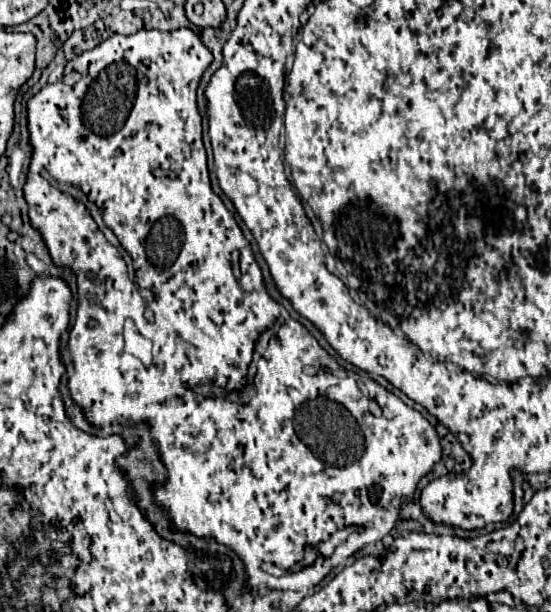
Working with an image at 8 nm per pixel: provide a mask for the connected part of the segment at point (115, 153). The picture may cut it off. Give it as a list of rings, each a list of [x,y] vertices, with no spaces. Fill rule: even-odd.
[[[179,28],[179,30],[173,30],[173,32],[161,32],[161,30],[139,30],[137,34],[131,34],[131,36],[115,34],[115,36],[107,38],[107,40],[103,40],[101,44],[97,44],[95,48],[83,52],[81,56],[69,60],[67,66],[65,66],[65,76],[63,76],[63,80],[57,82],[57,84],[47,84],[47,86],[43,86],[43,88],[41,88],[33,98],[29,98],[29,102],[27,102],[27,130],[29,130],[29,144],[31,144],[33,152],[31,152],[29,174],[27,174],[27,180],[25,180],[25,186],[23,186],[23,194],[25,194],[27,206],[29,206],[29,210],[27,210],[27,214],[29,214],[29,222],[31,222],[31,226],[33,226],[35,230],[39,230],[39,234],[41,234],[41,238],[43,238],[43,242],[45,242],[49,254],[51,254],[53,264],[57,264],[57,266],[61,266],[61,268],[69,268],[69,270],[73,270],[73,274],[75,274],[75,278],[77,278],[77,302],[79,302],[79,306],[77,306],[75,324],[69,328],[69,340],[67,340],[67,346],[69,346],[69,352],[71,352],[71,360],[73,360],[75,372],[69,376],[69,380],[67,380],[67,388],[69,388],[69,394],[71,394],[73,402],[83,410],[87,422],[93,424],[95,428],[99,428],[99,426],[103,428],[103,426],[107,426],[107,424],[127,424],[127,426],[135,426],[135,424],[139,424],[139,422],[147,422],[147,424],[149,424],[151,438],[155,440],[155,444],[157,444],[157,452],[159,452],[159,458],[161,458],[161,462],[165,464],[165,470],[167,470],[167,478],[165,478],[165,482],[163,482],[163,484],[153,484],[153,500],[155,500],[159,506],[163,506],[163,508],[167,510],[167,518],[169,518],[173,530],[189,532],[189,534],[195,534],[197,538],[213,538],[213,540],[217,540],[219,544],[225,544],[227,548],[231,548],[231,550],[241,558],[243,568],[245,568],[245,574],[247,574],[247,582],[245,582],[245,586],[247,586],[255,596],[261,596],[261,594],[265,594],[265,592],[269,592],[269,590],[309,590],[309,588],[317,586],[317,584],[319,584],[319,582],[329,574],[329,570],[333,570],[333,568],[335,568],[337,564],[341,564],[345,558],[349,558],[351,554],[355,554],[355,552],[361,550],[363,546],[381,540],[383,536],[387,536],[387,534],[391,532],[391,528],[393,528],[395,522],[397,522],[399,510],[401,510],[407,502],[411,502],[413,492],[415,492],[415,488],[417,488],[417,482],[419,482],[419,480],[421,480],[421,478],[423,478],[423,476],[425,476],[425,474],[427,474],[427,472],[429,472],[429,470],[431,470],[431,468],[441,460],[441,442],[439,442],[439,436],[437,436],[435,428],[433,428],[433,426],[431,426],[431,424],[429,424],[429,422],[427,422],[427,420],[425,420],[425,418],[423,418],[415,408],[407,406],[407,404],[405,404],[403,400],[399,400],[393,392],[381,388],[379,384],[367,384],[367,394],[369,394],[369,396],[365,396],[365,392],[363,392],[363,390],[359,388],[359,384],[357,384],[357,378],[351,376],[351,374],[347,374],[347,372],[337,364],[337,360],[333,360],[333,358],[331,358],[331,356],[329,356],[329,354],[319,346],[319,342],[317,342],[317,340],[307,332],[307,328],[305,328],[303,324],[299,324],[297,320],[293,320],[293,318],[289,316],[289,312],[287,312],[283,306],[279,306],[279,304],[277,304],[269,294],[267,294],[265,284],[263,284],[261,270],[259,270],[259,266],[257,266],[257,262],[255,262],[255,258],[253,258],[253,252],[251,252],[249,242],[243,238],[243,232],[241,232],[241,228],[237,226],[235,218],[233,218],[231,212],[225,208],[225,204],[221,202],[221,198],[211,190],[211,182],[209,182],[207,158],[205,158],[205,148],[203,148],[203,140],[201,140],[201,116],[199,116],[199,110],[197,110],[197,86],[199,86],[199,80],[201,80],[203,72],[207,70],[207,66],[209,66],[211,62],[213,62],[213,54],[205,48],[205,44],[201,42],[201,38],[199,38],[191,28]],[[79,100],[83,100],[83,102],[81,102],[83,124],[85,124],[87,128],[91,128],[93,132],[97,132],[97,136],[101,136],[101,138],[109,138],[109,136],[111,136],[111,140],[95,140],[95,136],[91,136],[91,132],[87,132],[87,128],[83,128],[83,124],[79,124]],[[43,172],[45,172],[49,178],[57,180],[57,184],[73,186],[73,188],[77,188],[81,194],[85,194],[87,200],[93,202],[93,204],[101,210],[101,214],[103,214],[103,222],[105,222],[105,226],[113,232],[113,236],[117,238],[119,246],[113,244],[113,242],[109,242],[109,240],[105,238],[105,234],[99,230],[97,222],[91,218],[87,206],[81,202],[81,198],[69,194],[67,190],[61,190],[61,188],[57,188],[57,186],[51,186],[51,182],[45,180]],[[159,220],[167,224],[167,226],[165,226],[165,232],[161,232],[161,234],[153,234],[153,228],[155,228],[155,224],[157,224]],[[127,318],[131,318],[131,320],[135,322],[137,330],[139,330],[145,338],[153,340],[153,364],[151,364],[147,370],[143,370],[143,364],[141,364],[139,360],[135,360],[135,358],[131,358],[131,356],[121,356],[121,340],[123,340],[121,332],[123,332],[123,322],[125,322]],[[89,320],[97,320],[97,326],[89,326],[89,324],[87,324]],[[205,382],[215,384],[215,398],[213,398],[213,400],[211,400],[209,396],[197,392],[197,384],[205,384]],[[371,400],[375,400],[375,402],[379,404],[379,410],[381,410],[381,412],[373,412],[373,410],[369,410],[369,402],[371,402]],[[347,526],[355,526],[357,530],[351,532],[349,538],[345,540],[345,544],[339,546],[341,550],[335,550],[333,558],[325,560],[323,556],[317,556],[317,560],[315,560],[311,566],[297,566],[297,564],[303,560],[303,552],[305,552],[307,546],[315,546],[315,544],[319,544],[321,540],[327,540],[335,530],[339,530],[339,528],[347,528]],[[265,566],[277,566],[277,568],[285,570],[287,574],[269,574],[269,572],[265,570]]]

